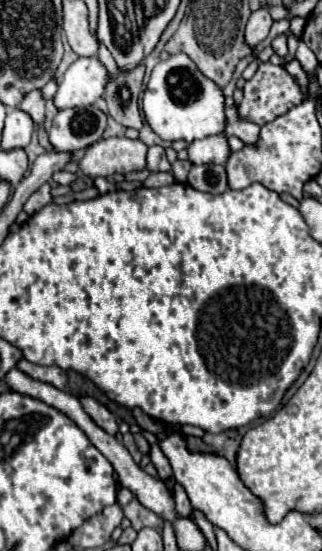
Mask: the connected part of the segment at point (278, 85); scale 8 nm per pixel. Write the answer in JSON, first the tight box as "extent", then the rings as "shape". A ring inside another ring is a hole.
{"extent":[239,63,303,125],"shape":[[[261,63],[257,73],[245,83],[243,93],[245,95],[243,95],[243,101],[239,103],[239,115],[257,125],[265,125],[269,121],[273,121],[275,117],[287,113],[291,107],[295,107],[303,101],[303,93],[297,85],[297,81],[287,73],[285,67],[273,65],[273,63]]]}

